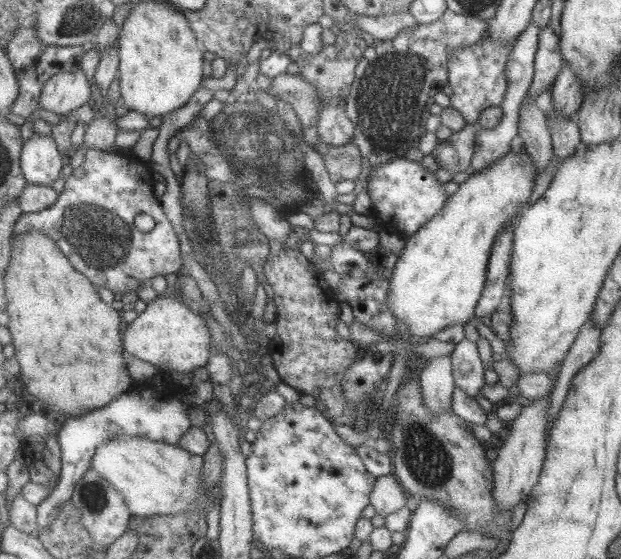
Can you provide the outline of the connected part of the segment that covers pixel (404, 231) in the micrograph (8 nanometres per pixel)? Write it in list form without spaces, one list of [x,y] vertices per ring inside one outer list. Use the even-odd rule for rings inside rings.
[[[400,156],[380,164],[367,177],[366,190],[370,197],[371,216],[388,228],[390,234],[406,239],[414,234],[427,220],[430,220],[446,203],[447,196],[442,184],[436,180],[434,173],[428,171],[420,162]]]

